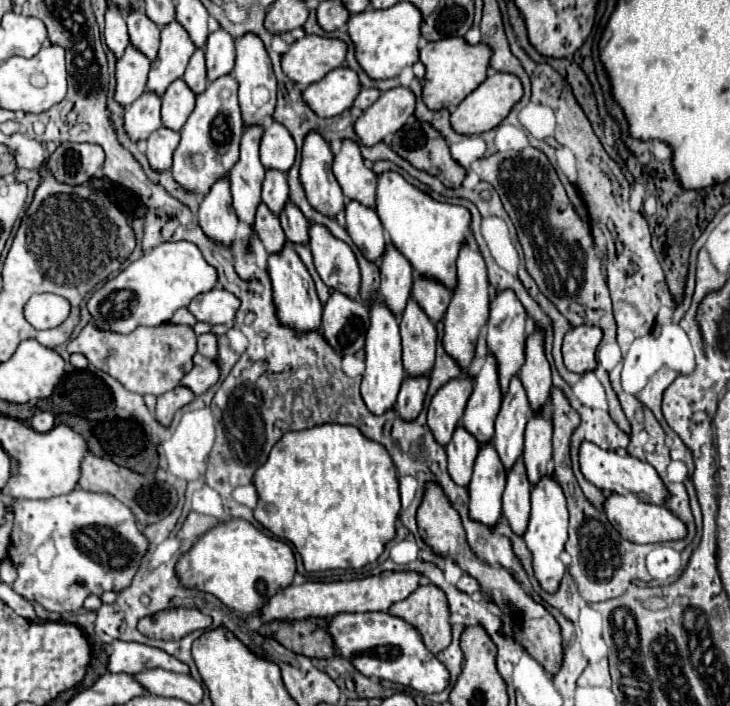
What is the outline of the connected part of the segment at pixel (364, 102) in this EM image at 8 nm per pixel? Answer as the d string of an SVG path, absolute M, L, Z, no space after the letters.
M362 88L362 92L358 94L358 98L356 98L354 106L358 106L358 108L366 110L368 106L372 106L372 104L378 100L378 96L380 96L380 94L382 94L382 92L380 92L378 88Z

